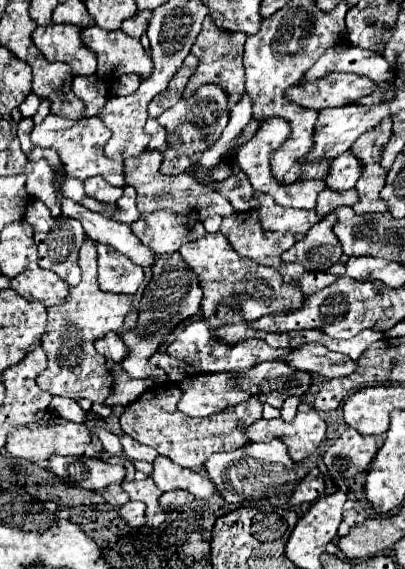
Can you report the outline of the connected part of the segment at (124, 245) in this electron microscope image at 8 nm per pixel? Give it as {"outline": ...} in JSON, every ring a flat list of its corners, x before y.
{"outline":[[56,175,56,183,58,183,58,197,62,201,62,215,78,219,90,239,104,243,104,245,112,245,116,251,124,253,132,263,136,263,140,267,150,267,154,263,154,259,156,259,154,251,146,249,146,245,142,245,138,241,138,237,130,231,130,227,126,223,106,219,104,215,94,213,78,203,66,199,60,189,60,185,62,185,60,175]]}

